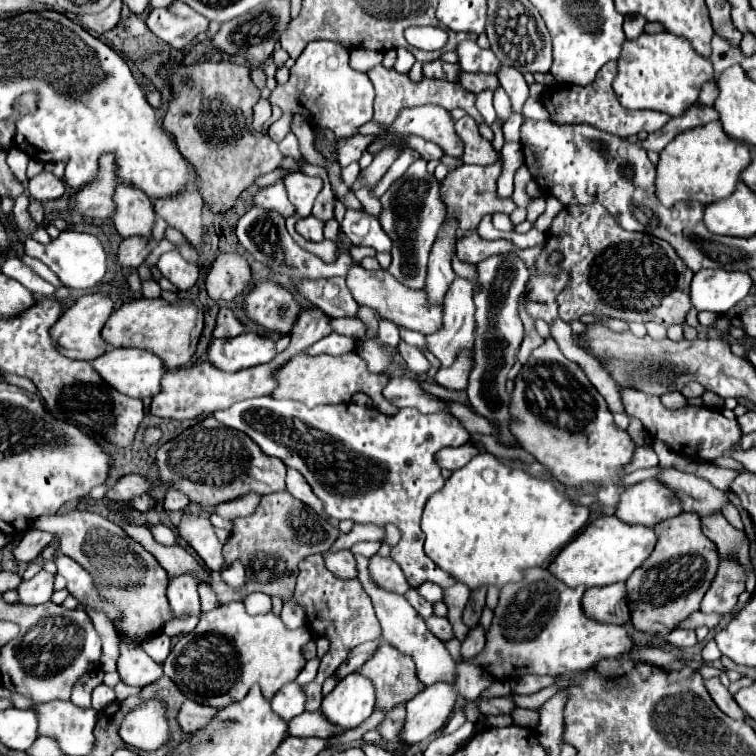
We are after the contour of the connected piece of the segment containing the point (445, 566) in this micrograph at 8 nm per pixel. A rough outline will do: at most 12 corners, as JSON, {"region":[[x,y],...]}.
{"region":[[481,453],[429,497],[425,553],[469,589],[547,565],[589,507]]}

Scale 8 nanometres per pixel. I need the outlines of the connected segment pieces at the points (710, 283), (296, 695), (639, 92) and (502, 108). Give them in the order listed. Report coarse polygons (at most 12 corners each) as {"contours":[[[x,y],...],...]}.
{"contours":[[[701,269],[691,281],[697,311],[727,313],[747,297],[747,273]],[[287,683],[271,699],[281,719],[291,721],[305,711],[305,689]],[[685,39],[625,41],[625,109],[681,117],[715,73]],[[501,85],[495,89],[497,119],[501,123],[513,115],[511,99]]]}

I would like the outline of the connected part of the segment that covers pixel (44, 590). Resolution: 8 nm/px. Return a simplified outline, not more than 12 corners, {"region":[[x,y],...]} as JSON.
{"region":[[39,571],[21,581],[23,605],[45,603],[53,593],[53,575]]}

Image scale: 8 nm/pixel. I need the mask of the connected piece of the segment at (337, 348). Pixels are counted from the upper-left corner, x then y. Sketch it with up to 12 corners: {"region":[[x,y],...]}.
{"region":[[331,333],[307,349],[307,355],[343,355],[355,351],[355,343]]}

